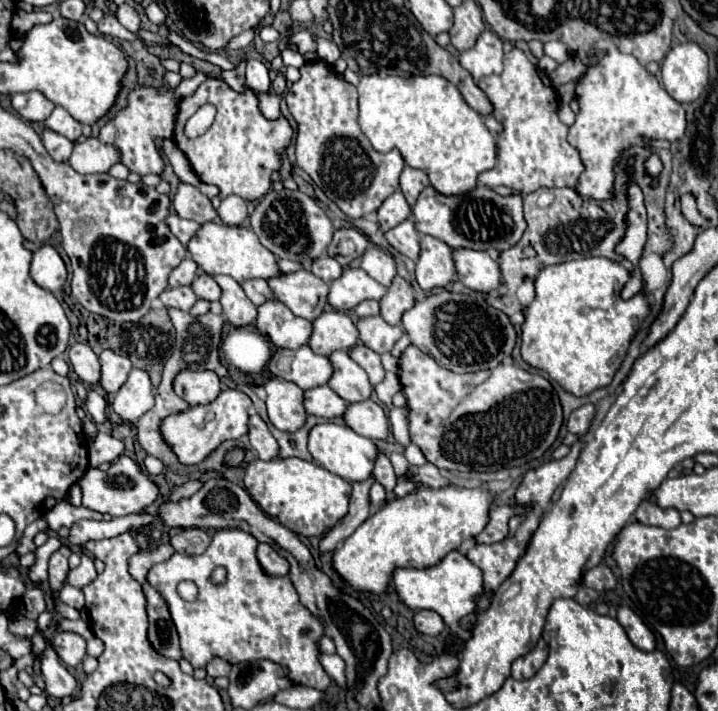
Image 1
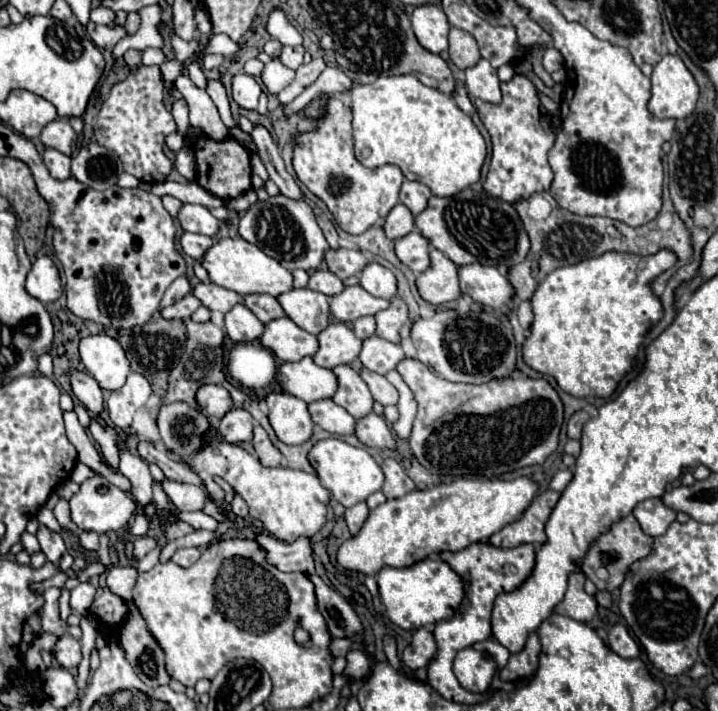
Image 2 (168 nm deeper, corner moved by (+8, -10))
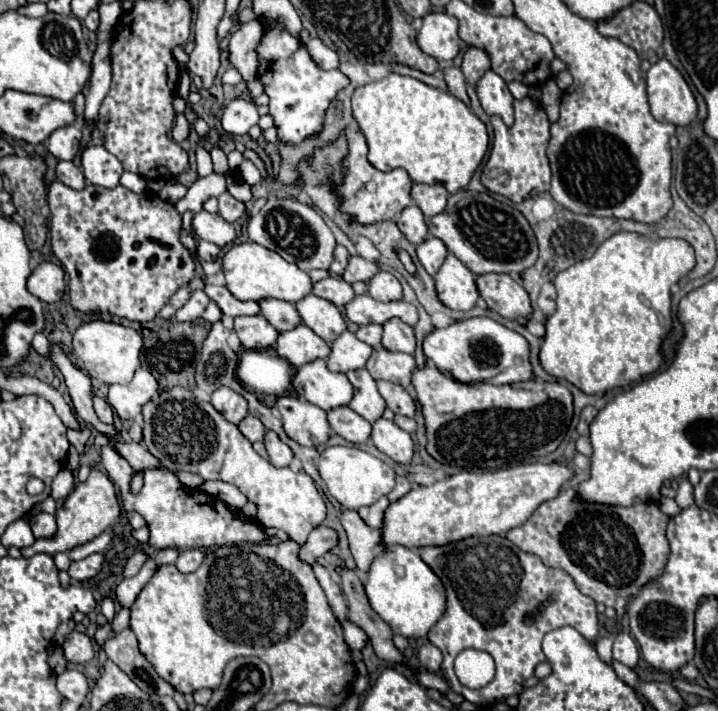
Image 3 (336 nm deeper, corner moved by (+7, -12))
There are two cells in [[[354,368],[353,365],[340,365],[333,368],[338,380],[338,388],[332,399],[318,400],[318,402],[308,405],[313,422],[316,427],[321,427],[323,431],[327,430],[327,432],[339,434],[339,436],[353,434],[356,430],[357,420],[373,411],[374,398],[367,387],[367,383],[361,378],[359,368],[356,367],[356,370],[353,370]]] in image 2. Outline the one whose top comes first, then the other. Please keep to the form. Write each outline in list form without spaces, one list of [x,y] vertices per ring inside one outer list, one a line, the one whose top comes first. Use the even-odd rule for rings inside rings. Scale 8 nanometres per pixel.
[[[340,365],[333,368],[338,380],[338,388],[332,396],[333,402],[345,408],[353,418],[359,420],[373,411],[374,398],[361,378],[359,368],[353,365]]]
[[[333,399],[318,400],[309,404],[308,408],[316,427],[321,427],[323,431],[347,436],[356,430],[357,419],[353,418],[345,408],[335,404]]]

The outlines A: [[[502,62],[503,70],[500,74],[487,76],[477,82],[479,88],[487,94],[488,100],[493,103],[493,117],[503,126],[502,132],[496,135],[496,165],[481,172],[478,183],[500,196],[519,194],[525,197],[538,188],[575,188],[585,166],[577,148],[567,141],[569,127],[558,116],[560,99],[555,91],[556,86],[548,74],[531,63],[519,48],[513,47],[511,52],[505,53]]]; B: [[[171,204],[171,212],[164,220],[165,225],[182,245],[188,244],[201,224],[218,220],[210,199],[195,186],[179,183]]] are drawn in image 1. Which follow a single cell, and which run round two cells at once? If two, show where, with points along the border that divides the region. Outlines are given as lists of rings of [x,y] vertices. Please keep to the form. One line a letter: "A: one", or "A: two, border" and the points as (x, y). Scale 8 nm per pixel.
A: one
B: two, border (171, 212), (173, 211), (183, 218), (192, 219), (199, 225)

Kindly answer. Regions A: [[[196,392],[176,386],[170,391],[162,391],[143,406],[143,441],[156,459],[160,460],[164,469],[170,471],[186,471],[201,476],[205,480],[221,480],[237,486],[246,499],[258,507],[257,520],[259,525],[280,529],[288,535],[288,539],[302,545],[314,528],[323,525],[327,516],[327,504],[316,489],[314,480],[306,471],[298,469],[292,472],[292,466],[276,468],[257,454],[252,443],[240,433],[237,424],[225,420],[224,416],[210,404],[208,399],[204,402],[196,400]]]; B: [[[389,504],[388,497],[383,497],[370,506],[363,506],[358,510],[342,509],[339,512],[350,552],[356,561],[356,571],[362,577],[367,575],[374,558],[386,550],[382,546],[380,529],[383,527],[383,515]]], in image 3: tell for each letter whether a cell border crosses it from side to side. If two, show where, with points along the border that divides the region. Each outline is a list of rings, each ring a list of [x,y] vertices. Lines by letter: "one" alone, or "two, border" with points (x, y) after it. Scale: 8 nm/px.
A: one
B: two, border (357, 510), (360, 517), (369, 526), (376, 527), (379, 530)

